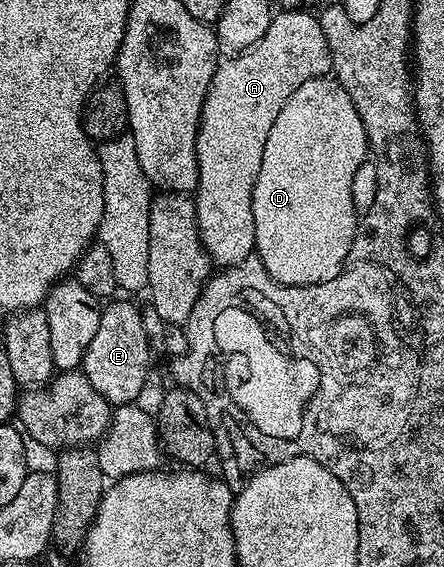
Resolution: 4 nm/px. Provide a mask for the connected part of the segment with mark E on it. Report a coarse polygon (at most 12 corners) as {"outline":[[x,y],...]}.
{"outline":[[102,308],[79,369],[110,406],[149,377],[142,310]]}

